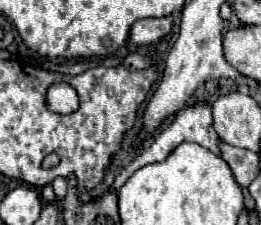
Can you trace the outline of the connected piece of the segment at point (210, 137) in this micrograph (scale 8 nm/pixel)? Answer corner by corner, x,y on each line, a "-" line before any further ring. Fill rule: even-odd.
196,103
196,105
190,105
190,107
186,107
184,111
180,111
180,113
176,115
174,123
172,123
168,129
164,129
164,131
154,139
154,143
152,143
148,149
144,149
140,155
136,155
134,161
128,163
128,165
118,173
118,177
116,177
114,183
108,187
108,191
118,191
118,189
126,183
126,179
128,179
136,169
140,169
140,167
144,167
144,165
148,165
148,163
164,161
164,159
168,157
168,153
170,153
178,143
184,143
184,141
198,143
198,145
210,149
212,153
220,155
220,149
218,149
218,135
216,135
214,127
212,127
212,105
210,105
210,103

